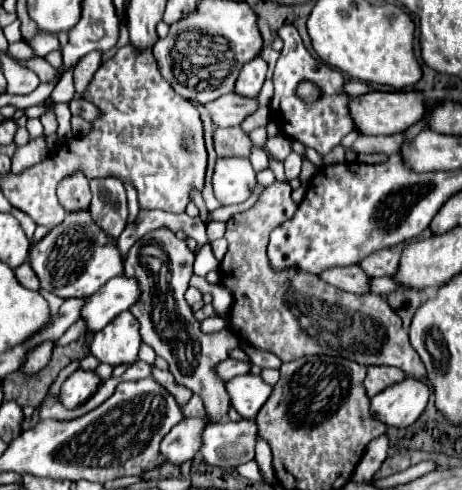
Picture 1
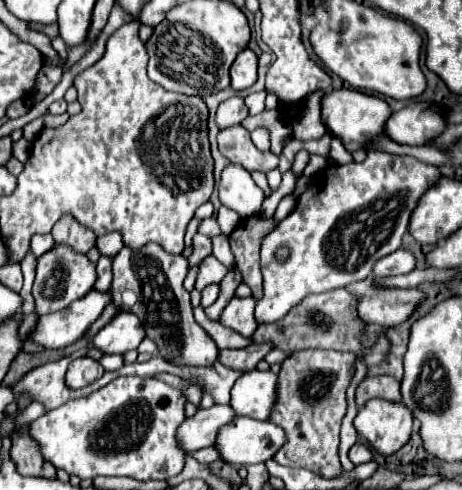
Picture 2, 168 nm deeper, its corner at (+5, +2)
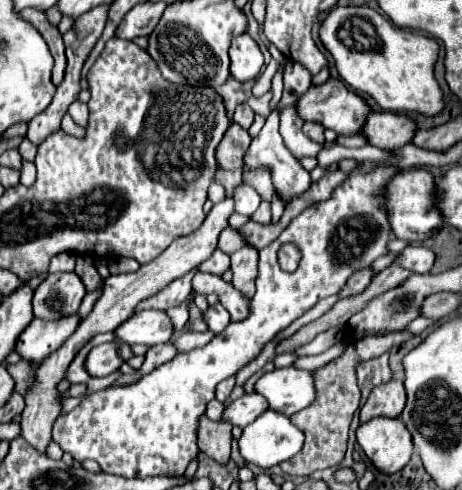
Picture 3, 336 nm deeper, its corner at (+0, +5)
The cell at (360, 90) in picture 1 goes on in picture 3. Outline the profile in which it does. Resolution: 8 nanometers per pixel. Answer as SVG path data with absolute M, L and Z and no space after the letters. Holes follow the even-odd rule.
M304 123L304 133L316 141L316 143L324 143L324 129L318 123Z

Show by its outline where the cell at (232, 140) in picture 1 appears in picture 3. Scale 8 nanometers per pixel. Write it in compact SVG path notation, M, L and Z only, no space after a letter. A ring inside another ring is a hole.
M232 123L216 149L218 165L224 169L242 169L244 153L248 149L250 141L252 141L250 133L246 129L242 129L238 123Z

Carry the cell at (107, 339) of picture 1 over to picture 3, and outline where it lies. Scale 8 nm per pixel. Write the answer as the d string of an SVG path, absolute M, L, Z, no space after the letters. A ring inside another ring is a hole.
M144 309L136 311L128 321L124 321L116 331L116 339L120 343L144 343L148 347L166 343L172 335L172 323L166 311L158 309Z

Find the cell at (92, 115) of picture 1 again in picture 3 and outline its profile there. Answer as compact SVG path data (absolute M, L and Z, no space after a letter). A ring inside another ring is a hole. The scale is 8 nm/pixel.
M74 101L74 105L70 105L68 113L70 113L70 117L72 117L78 125L86 127L86 123L88 123L88 107L86 107L86 103Z

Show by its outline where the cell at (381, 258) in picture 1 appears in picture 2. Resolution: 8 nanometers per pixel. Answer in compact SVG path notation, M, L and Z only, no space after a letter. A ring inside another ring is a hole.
M399 248L397 252L381 258L375 264L375 276L397 276L407 274L415 268L415 256L409 250Z

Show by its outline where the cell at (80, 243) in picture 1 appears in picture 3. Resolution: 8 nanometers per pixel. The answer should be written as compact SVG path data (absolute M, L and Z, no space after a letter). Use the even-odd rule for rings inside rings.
M72 273L48 275L34 291L34 315L42 319L58 319L78 311L86 287L82 279Z

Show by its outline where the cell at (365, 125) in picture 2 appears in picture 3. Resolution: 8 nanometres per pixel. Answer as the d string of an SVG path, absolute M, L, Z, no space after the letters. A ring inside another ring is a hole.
M328 79L324 85L310 87L300 97L300 101L296 103L296 109L298 109L298 113L304 121L322 123L326 129L332 129L338 135L358 135L358 133L362 133L364 121L372 111L370 105L366 103L366 99L362 99L354 91L350 91L340 79Z

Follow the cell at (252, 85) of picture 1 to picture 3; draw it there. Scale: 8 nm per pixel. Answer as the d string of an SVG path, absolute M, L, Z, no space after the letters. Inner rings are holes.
M248 33L234 39L230 47L230 61L232 61L230 75L240 83L256 79L264 65L262 51L258 49L256 41Z

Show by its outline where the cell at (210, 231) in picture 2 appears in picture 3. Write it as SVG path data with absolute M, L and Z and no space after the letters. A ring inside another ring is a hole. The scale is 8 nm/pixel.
M226 227L226 229L220 233L218 247L220 247L224 253L232 255L234 251L246 247L246 237L244 237L238 229L234 229L234 227Z

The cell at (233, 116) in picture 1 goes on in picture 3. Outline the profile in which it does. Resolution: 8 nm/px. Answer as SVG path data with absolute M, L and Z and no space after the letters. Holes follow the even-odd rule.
M242 103L242 105L238 105L236 111L234 111L234 121L236 121L238 125L242 125L244 129L248 129L248 127L252 125L252 121L254 121L254 111L252 111L246 103Z

